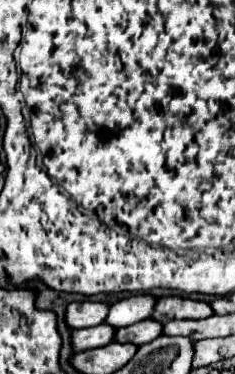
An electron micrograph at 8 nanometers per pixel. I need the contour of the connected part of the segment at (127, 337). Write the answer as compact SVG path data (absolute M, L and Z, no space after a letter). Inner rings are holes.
M145 319L145 321L133 323L129 327L117 329L117 337L113 341L117 341L117 343L133 343L133 345L139 347L139 345L145 345L145 343L157 339L157 335L161 335L161 329L163 329L161 323Z

